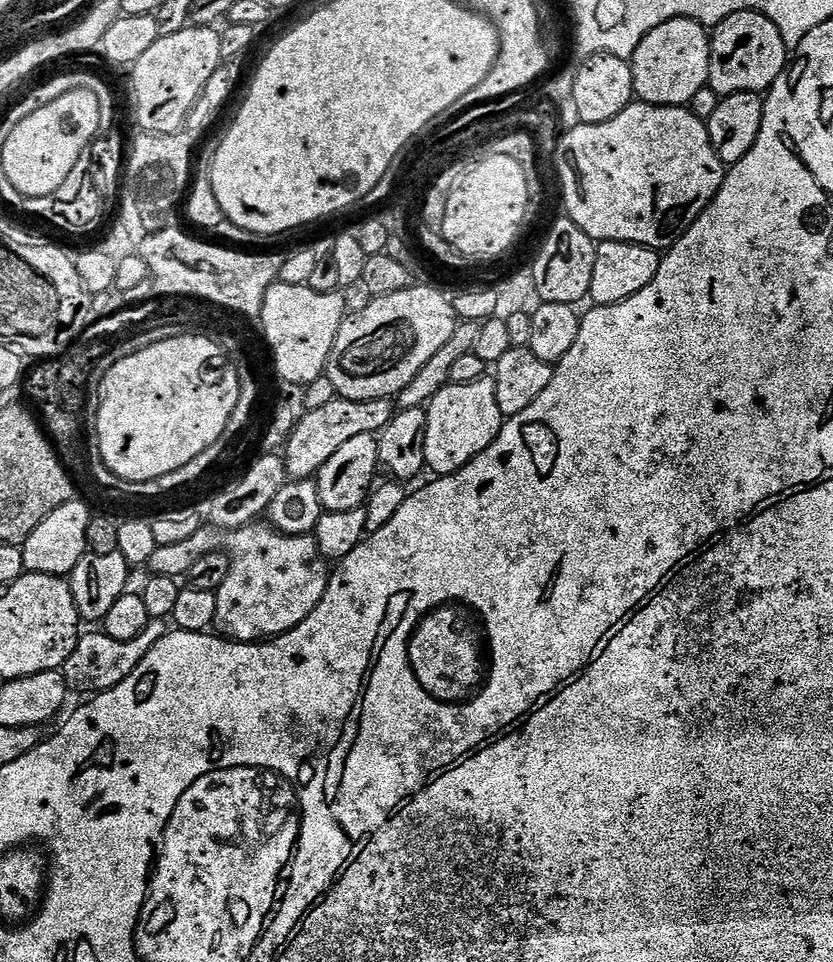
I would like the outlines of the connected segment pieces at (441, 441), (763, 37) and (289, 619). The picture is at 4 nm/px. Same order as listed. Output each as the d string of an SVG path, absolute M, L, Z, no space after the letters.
M485 374L474 382L449 383L426 405L428 421L424 439L424 462L427 471L437 477L454 474L466 466L482 450L486 450L498 438L505 416L498 408L496 381Z
M735 12L725 18L721 24L711 29L710 70L707 87L713 88L720 97L738 94L739 92L767 93L772 84L783 74L790 63L790 50L782 42L782 34L770 18L760 12Z
M253 522L223 533L223 551L232 560L232 576L236 580L236 604L240 607L240 636L244 642L263 642L299 626L322 602L330 575L329 561L320 554L311 535L287 536L267 522Z

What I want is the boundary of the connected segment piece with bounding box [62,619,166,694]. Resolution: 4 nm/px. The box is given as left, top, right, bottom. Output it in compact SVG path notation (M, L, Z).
M149 619L146 630L142 630L142 634L138 634L138 638L130 638L130 642L118 642L118 638L110 638L102 630L85 631L81 635L80 641L74 646L74 654L70 654L70 658L66 658L62 669L64 680L68 683L69 689L81 688L82 691L88 692L87 694L110 690L121 684L126 678L130 678L130 674L134 674L138 662L142 662L142 658L146 658L146 654L154 646L154 642L162 639L165 631L165 621L153 619Z

